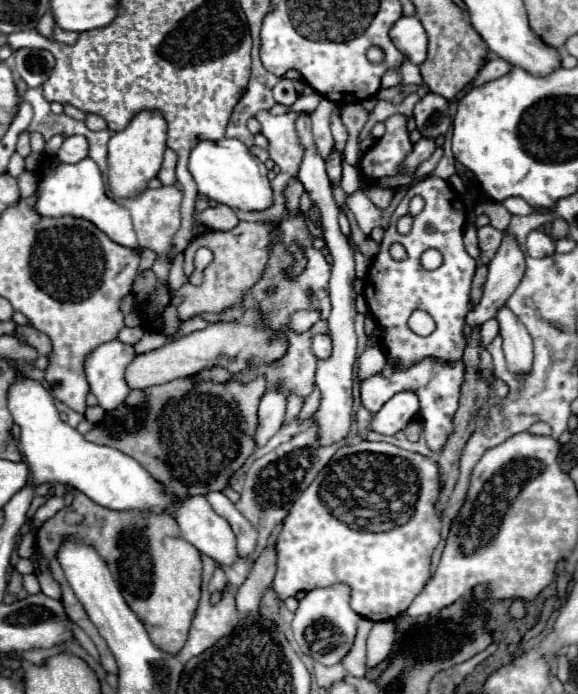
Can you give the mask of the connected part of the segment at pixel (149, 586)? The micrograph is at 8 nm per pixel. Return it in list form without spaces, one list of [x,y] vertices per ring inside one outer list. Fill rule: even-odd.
[[[73,491],[75,501],[69,507],[63,507],[37,531],[37,549],[49,561],[49,569],[55,581],[61,585],[65,613],[75,621],[95,643],[101,665],[107,673],[117,673],[117,663],[111,651],[105,647],[105,641],[99,637],[97,627],[89,621],[83,605],[77,601],[75,593],[69,589],[69,583],[61,575],[61,567],[55,559],[57,545],[65,535],[77,535],[85,543],[93,545],[99,555],[107,561],[115,581],[123,587],[123,597],[137,613],[145,625],[153,645],[175,655],[187,641],[187,631],[193,621],[193,613],[201,593],[201,553],[181,537],[177,519],[171,513],[151,513],[151,511],[109,511],[81,491]],[[69,515],[77,515],[77,521],[69,521]]]

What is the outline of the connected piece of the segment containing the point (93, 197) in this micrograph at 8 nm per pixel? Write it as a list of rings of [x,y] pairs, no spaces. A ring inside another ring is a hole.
[[[51,157],[51,167],[39,175],[39,185],[37,185],[33,209],[41,217],[55,217],[57,219],[57,217],[69,215],[69,217],[85,219],[85,221],[97,225],[97,229],[101,229],[111,241],[125,245],[125,247],[139,247],[137,237],[133,233],[133,223],[129,217],[129,211],[105,195],[101,171],[99,171],[97,163],[89,157],[85,157],[83,161],[73,163],[73,165],[63,163],[57,157]]]

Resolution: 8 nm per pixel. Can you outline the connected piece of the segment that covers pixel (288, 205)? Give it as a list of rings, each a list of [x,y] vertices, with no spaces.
[[[293,177],[293,181],[289,181],[289,185],[285,187],[285,209],[289,215],[297,215],[299,213],[299,197],[303,195],[303,185],[297,177]]]

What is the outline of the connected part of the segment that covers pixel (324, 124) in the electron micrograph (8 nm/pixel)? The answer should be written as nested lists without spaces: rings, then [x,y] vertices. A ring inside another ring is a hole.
[[[322,98],[316,110],[311,114],[312,131],[314,141],[323,153],[323,157],[329,155],[333,147],[333,136],[330,130],[330,117],[334,109],[334,103],[327,98]]]

